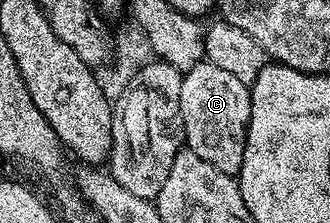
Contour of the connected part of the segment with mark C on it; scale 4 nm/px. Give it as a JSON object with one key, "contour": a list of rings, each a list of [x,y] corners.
{"contour":[[[207,59],[199,61],[193,69],[187,70],[182,76],[182,95],[180,110],[184,124],[184,143],[187,149],[194,151],[206,163],[218,167],[226,175],[236,177],[242,167],[242,155],[246,151],[246,131],[250,123],[250,99],[252,94],[249,86],[242,83],[235,75],[222,71],[222,67],[214,67]]]}

